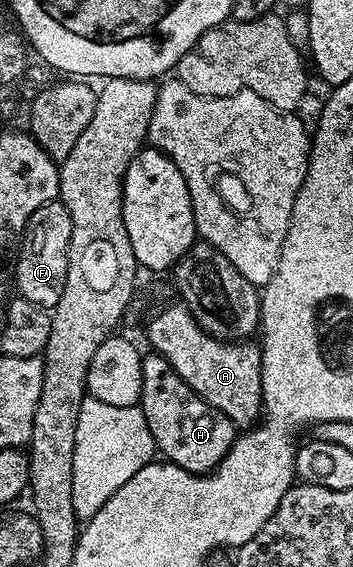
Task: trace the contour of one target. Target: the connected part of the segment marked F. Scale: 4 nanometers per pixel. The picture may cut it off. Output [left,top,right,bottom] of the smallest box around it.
[16,202,72,308]

